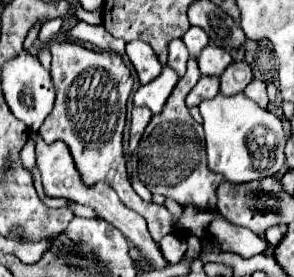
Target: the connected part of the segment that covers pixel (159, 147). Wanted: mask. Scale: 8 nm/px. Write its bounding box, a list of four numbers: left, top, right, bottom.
[139,59,223,211]

